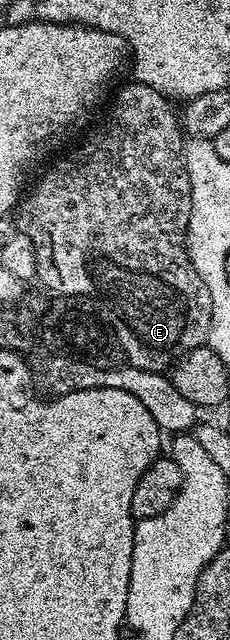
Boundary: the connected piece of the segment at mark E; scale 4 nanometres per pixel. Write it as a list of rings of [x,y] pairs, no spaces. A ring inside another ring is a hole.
[[[137,81],[129,82],[113,92],[105,108],[106,120],[71,155],[64,156],[55,167],[47,166],[45,168],[47,171],[43,170],[37,176],[38,184],[23,194],[16,208],[16,227],[24,233],[24,237],[28,237],[28,241],[32,241],[36,249],[37,282],[40,281],[48,290],[55,291],[53,294],[58,297],[63,295],[94,297],[97,296],[96,293],[108,295],[112,298],[112,313],[108,315],[108,323],[113,328],[120,345],[126,350],[125,362],[131,367],[139,367],[145,371],[165,372],[182,356],[206,343],[212,321],[212,293],[208,293],[208,285],[200,281],[200,273],[196,273],[190,254],[186,251],[186,230],[192,213],[192,185],[186,168],[184,138],[182,139],[184,131],[180,126],[179,116],[178,119],[174,116],[174,111],[170,108],[173,107],[171,100],[156,89]]]

